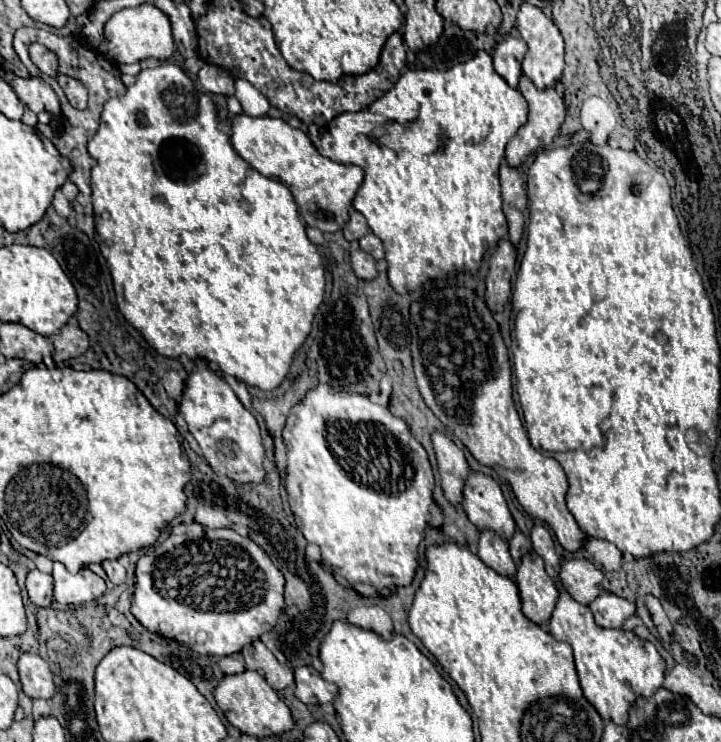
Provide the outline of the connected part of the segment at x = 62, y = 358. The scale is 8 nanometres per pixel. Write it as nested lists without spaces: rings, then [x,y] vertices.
[[[64,325],[60,333],[50,337],[50,341],[54,345],[53,359],[55,363],[67,362],[88,351],[88,335],[80,327]]]

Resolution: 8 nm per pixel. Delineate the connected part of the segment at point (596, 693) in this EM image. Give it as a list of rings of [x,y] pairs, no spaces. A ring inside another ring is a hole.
[[[536,525],[530,531],[530,539],[532,539],[534,551],[544,559],[546,573],[556,583],[558,593],[560,593],[560,599],[558,599],[558,603],[552,611],[550,623],[548,623],[548,631],[558,641],[566,641],[572,645],[584,697],[596,707],[600,717],[604,721],[614,721],[618,725],[624,725],[628,721],[628,709],[634,705],[634,701],[638,697],[652,697],[654,691],[658,691],[662,687],[666,663],[662,661],[658,649],[650,641],[636,637],[632,631],[604,629],[604,627],[596,625],[588,605],[576,603],[566,593],[566,589],[562,587],[562,581],[560,581],[560,575],[558,575],[562,559],[556,555],[554,541],[552,541],[552,535],[548,533],[548,529],[544,529],[542,525]]]

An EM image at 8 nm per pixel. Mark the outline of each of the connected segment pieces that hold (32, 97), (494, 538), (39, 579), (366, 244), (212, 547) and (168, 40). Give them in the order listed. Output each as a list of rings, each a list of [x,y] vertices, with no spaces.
[[[16,77],[12,83],[16,95],[22,99],[24,105],[30,107],[30,111],[40,113],[40,111],[48,111],[54,117],[60,115],[60,101],[54,93],[54,89],[44,81],[44,79],[20,79]]]
[[[486,529],[480,533],[478,557],[500,575],[514,577],[516,573],[516,565],[512,561],[512,555],[508,553],[508,543],[496,531]]]
[[[38,569],[28,573],[26,579],[26,589],[28,589],[28,597],[34,605],[38,607],[50,607],[52,603],[52,593],[54,593],[54,579],[48,573],[42,573]]]
[[[368,233],[366,237],[362,237],[362,239],[360,239],[360,247],[362,247],[366,253],[370,253],[376,261],[378,261],[378,259],[384,259],[382,241],[380,241],[374,233]]]
[[[180,523],[180,525],[176,525],[176,527],[172,529],[170,537],[168,537],[164,543],[156,545],[152,551],[144,553],[144,555],[138,559],[138,563],[136,563],[136,589],[134,589],[132,615],[134,615],[148,631],[158,633],[158,635],[168,637],[168,639],[174,639],[174,641],[190,647],[192,651],[196,651],[196,653],[200,653],[200,655],[224,657],[224,655],[240,653],[242,647],[244,647],[248,641],[258,639],[262,633],[268,633],[268,631],[276,625],[282,609],[284,609],[284,577],[282,577],[282,573],[274,567],[274,563],[270,561],[270,557],[264,553],[262,547],[258,547],[252,539],[242,537],[242,535],[238,535],[238,533],[232,531],[232,529],[208,529],[208,527],[200,525],[200,523]]]
[[[142,3],[138,7],[120,9],[104,25],[104,41],[102,41],[100,49],[102,49],[104,57],[108,57],[116,65],[136,63],[136,61],[142,61],[142,59],[148,59],[148,57],[154,57],[154,59],[160,59],[160,61],[170,59],[172,53],[174,53],[170,19],[164,11],[160,11],[152,3]]]

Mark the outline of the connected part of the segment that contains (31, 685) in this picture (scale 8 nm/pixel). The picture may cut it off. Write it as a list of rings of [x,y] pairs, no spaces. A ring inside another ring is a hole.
[[[22,653],[18,659],[18,671],[22,691],[32,699],[50,699],[54,695],[54,683],[48,663],[36,653]]]

